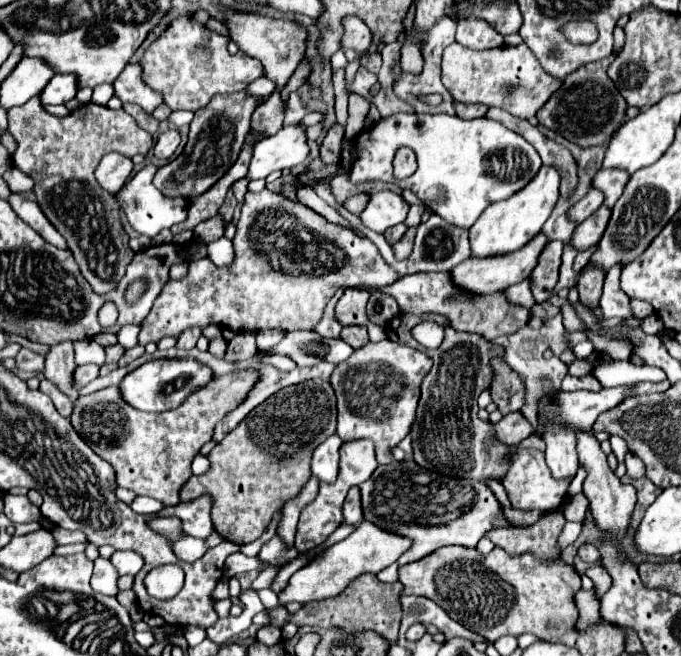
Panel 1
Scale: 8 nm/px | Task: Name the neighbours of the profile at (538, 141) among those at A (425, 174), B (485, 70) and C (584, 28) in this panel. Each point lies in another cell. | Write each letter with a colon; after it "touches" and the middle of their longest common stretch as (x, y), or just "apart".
A: touches (519, 134)
B: touches (510, 112)
C: apart

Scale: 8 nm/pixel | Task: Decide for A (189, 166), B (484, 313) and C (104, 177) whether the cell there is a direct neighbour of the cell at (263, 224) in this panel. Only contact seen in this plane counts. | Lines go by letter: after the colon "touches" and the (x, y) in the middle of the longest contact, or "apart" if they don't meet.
A: apart
B: touches (389, 284)
C: apart

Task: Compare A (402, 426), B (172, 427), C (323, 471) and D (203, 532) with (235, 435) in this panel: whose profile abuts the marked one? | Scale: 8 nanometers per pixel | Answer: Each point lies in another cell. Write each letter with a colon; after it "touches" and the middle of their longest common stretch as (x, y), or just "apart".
A: touches (336, 404)
B: touches (182, 487)
C: touches (315, 449)
D: touches (210, 510)

